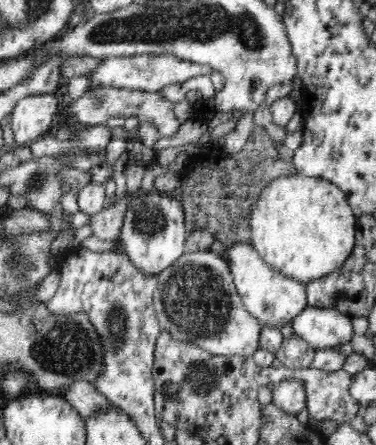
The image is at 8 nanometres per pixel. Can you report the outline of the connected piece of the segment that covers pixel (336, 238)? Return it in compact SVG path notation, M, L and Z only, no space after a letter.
M299 173L273 179L263 189L255 207L252 207L250 227L251 243L263 261L285 277L304 284L337 271L351 255L358 231L357 217L347 200L347 195L344 195L339 187L329 181L305 177Z

